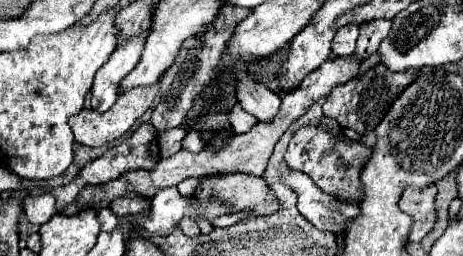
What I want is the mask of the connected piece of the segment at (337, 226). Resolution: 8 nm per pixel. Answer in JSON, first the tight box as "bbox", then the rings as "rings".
{"bbox":[278,168,360,234],"rings":[[[280,168],[278,174],[280,180],[298,194],[300,214],[310,220],[318,230],[344,234],[348,220],[358,216],[360,212],[356,204],[334,200],[334,196],[318,190],[304,172]]]}

